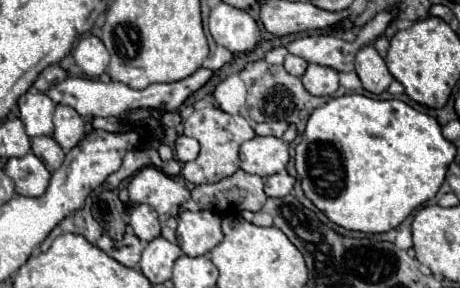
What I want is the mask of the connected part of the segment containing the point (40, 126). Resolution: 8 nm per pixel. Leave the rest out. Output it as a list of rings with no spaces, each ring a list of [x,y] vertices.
[[[26,92],[18,100],[20,118],[26,126],[26,134],[34,136],[50,136],[54,130],[52,116],[56,104],[44,92]]]

